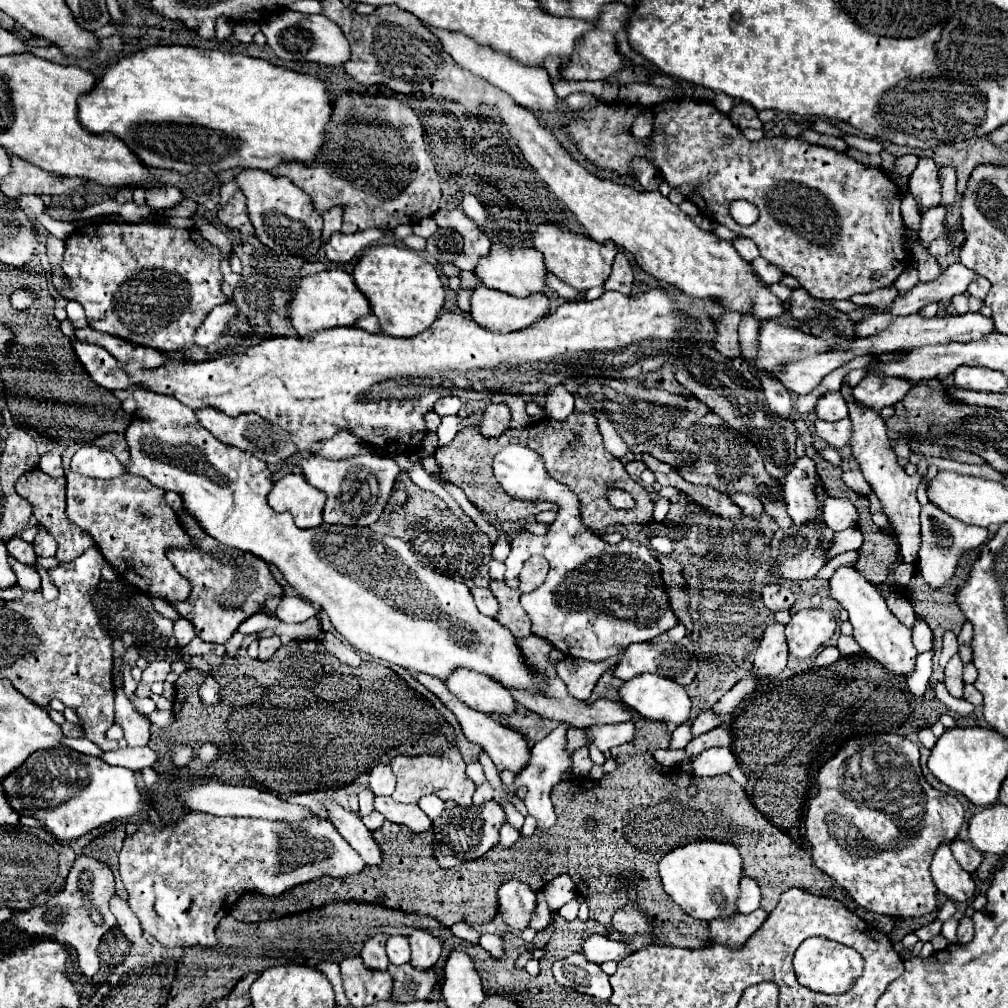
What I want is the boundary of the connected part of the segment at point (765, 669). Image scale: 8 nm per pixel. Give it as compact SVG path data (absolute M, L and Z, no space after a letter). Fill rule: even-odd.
M772 622L766 626L764 636L760 638L758 650L754 654L754 670L762 678L774 678L778 676L788 658L788 646L784 636L784 624Z

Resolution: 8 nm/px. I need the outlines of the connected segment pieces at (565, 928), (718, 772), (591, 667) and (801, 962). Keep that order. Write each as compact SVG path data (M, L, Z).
M558 916L554 922L554 934L546 944L546 954L552 954L556 960L562 960L574 952L580 952L582 938L590 934L608 934L608 932L602 924L594 922L592 918L586 922L582 922L580 918L568 922L562 916Z
M708 748L698 756L692 756L696 776L722 776L738 768L738 760L730 748Z
M620 650L616 656L602 660L602 662L590 662L590 660L580 660L580 658L570 658L566 656L564 660L558 662L558 674L566 682L568 692L580 700L590 698L598 678L612 670L620 658L624 656L624 650Z
M808 938L800 944L794 954L794 972L802 986L822 992L822 994L838 995L849 991L852 981L857 980L863 973L864 961L853 948L828 940L828 938Z

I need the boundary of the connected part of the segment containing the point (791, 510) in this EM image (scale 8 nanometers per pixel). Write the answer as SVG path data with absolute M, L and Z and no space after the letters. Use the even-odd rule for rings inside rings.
M808 456L796 458L790 470L784 476L784 496L788 504L788 516L794 524L808 522L810 518L818 516L816 496L814 496L814 478L816 466Z

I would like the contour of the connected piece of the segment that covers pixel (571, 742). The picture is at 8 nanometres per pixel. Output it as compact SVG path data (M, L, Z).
M568 726L568 748L572 748L572 752L576 752L582 746L584 746L584 728Z

